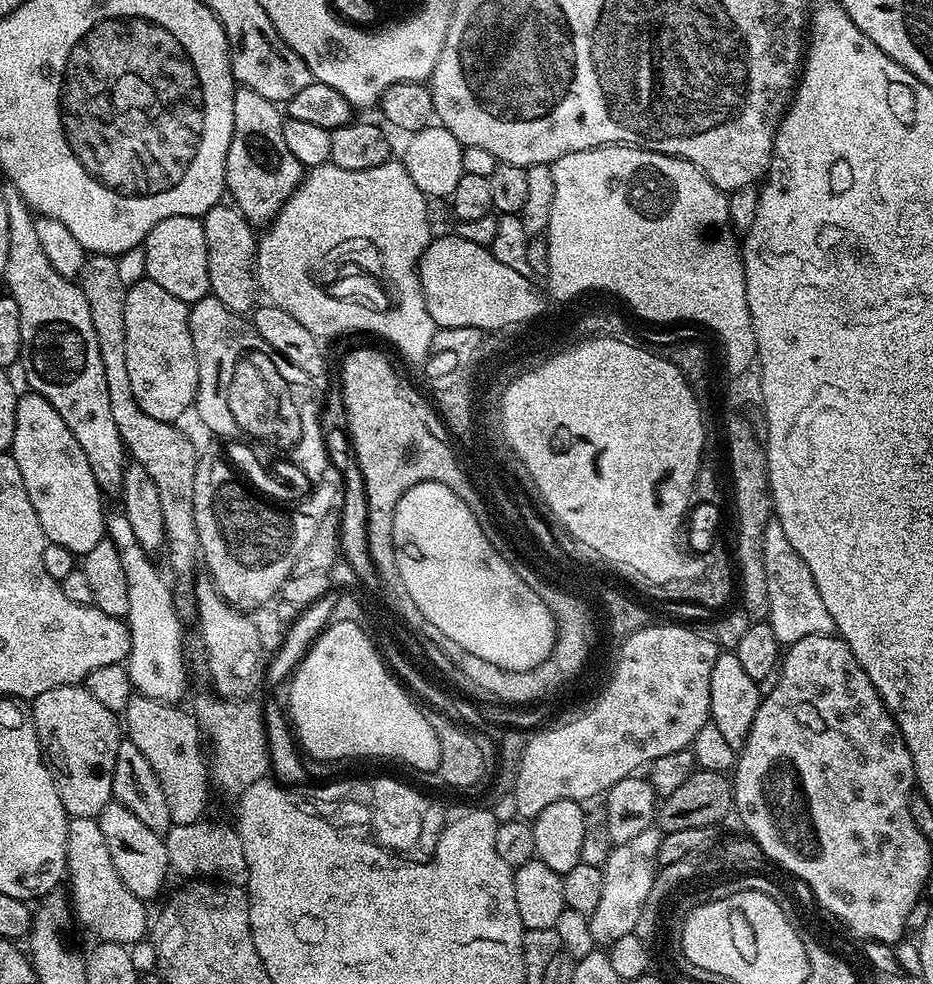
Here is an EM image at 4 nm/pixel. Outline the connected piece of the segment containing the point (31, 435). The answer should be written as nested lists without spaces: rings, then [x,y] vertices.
[[[31,390],[17,399],[14,418],[14,442],[10,455],[22,470],[22,482],[26,482],[26,494],[34,502],[34,514],[42,522],[47,543],[66,546],[77,558],[83,558],[106,536],[106,511],[94,470],[78,446],[78,438],[70,434],[70,426],[62,422],[62,414],[46,402],[44,396]]]

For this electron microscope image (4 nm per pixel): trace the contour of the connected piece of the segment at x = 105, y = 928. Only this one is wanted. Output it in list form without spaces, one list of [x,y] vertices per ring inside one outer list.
[[[71,817],[68,821],[68,841],[66,842],[66,854],[68,855],[68,867],[66,869],[66,884],[72,887],[70,891],[70,908],[80,919],[80,924],[92,936],[97,936],[97,941],[106,943],[118,943],[125,946],[133,946],[144,935],[150,932],[150,916],[148,920],[149,905],[138,899],[126,885],[122,878],[118,878],[118,870],[114,870],[114,861],[110,859],[110,846],[106,846],[106,837],[102,834],[102,826],[99,819]]]

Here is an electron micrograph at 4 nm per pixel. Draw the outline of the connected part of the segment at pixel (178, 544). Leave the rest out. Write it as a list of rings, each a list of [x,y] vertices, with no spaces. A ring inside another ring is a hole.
[[[94,254],[85,259],[78,283],[89,303],[94,332],[97,335],[99,353],[106,375],[106,390],[109,391],[110,410],[114,424],[118,427],[125,451],[137,464],[145,467],[158,488],[161,499],[162,520],[164,522],[164,542],[168,552],[168,564],[180,576],[188,576],[198,568],[200,543],[194,522],[193,488],[194,474],[199,460],[198,448],[193,442],[171,424],[151,418],[138,406],[131,389],[130,376],[126,367],[125,348],[125,294],[127,285],[119,277],[115,257]]]

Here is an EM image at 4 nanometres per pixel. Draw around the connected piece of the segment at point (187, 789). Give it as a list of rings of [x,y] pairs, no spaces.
[[[136,694],[122,713],[122,728],[127,740],[142,750],[146,762],[154,766],[154,774],[158,774],[173,825],[197,823],[208,808],[210,789],[210,764],[206,759],[200,726],[191,711],[183,712],[182,709],[175,704]]]

